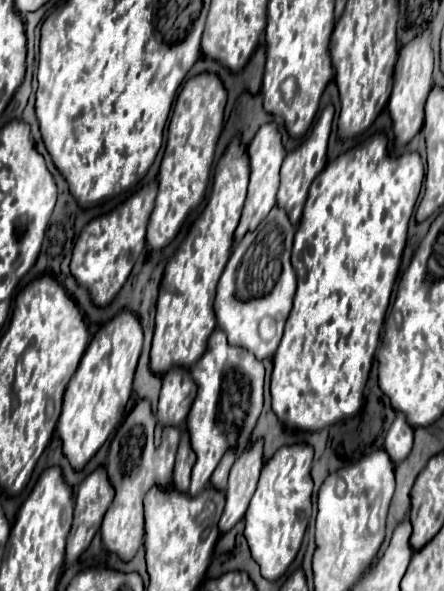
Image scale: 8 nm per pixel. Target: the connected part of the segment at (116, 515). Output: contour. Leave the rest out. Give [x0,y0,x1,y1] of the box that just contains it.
[102,400,180,560]

